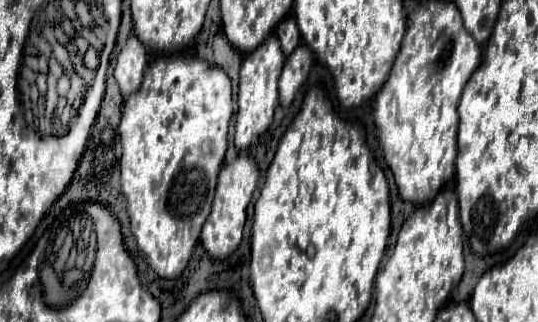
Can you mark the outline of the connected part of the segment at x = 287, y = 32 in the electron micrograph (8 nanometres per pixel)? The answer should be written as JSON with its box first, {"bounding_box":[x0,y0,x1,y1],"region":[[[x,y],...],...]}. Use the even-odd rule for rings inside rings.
{"bounding_box":[276,18,300,56],"region":[[[284,18],[278,24],[276,34],[280,38],[280,44],[282,44],[282,50],[284,50],[286,56],[300,44],[300,34],[298,34],[298,26],[296,26],[294,18]]]}

